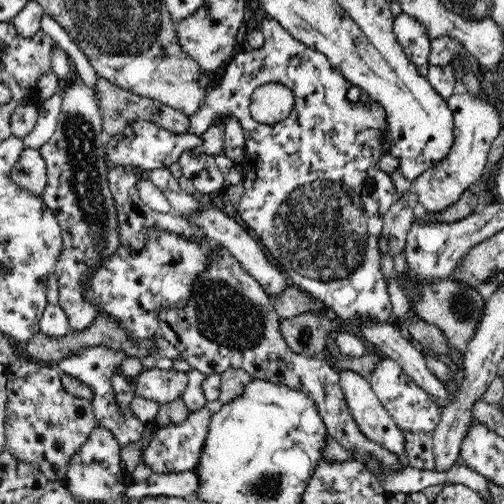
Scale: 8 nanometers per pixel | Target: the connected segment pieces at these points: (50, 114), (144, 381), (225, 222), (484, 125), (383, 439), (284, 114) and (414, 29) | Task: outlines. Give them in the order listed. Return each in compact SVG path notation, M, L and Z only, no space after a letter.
M60 85L55 93L48 99L38 100L38 121L35 130L26 136L26 147L39 149L44 143L50 141L57 128L58 116L62 112L63 85Z
M156 367L142 371L134 380L136 396L158 403L182 397L187 387L187 373L175 368L161 370Z
M210 206L210 208L206 208L204 212L200 212L200 214L192 214L192 216L188 216L188 221L192 221L192 223L198 225L198 227L202 227L202 231L206 233L206 235L210 236L210 238L220 241L222 245L228 247L228 250L238 258L238 261L243 265L243 268L258 282L262 285L266 294L272 293L278 295L281 293L281 290L287 287L287 279L284 278L283 272L278 270L276 266L270 264L270 262L266 259L266 254L264 254L263 246L260 246L259 242L256 242L255 238L252 238L251 233L243 228L242 225L238 223L238 220L235 220L232 217L229 217L228 214Z
M465 91L456 92L448 98L447 104L453 114L454 139L448 154L439 163L425 170L413 180L413 188L418 197L419 209L438 212L456 202L472 184L476 184L487 170L488 154L492 142L498 139L500 124L494 106L469 97Z
M344 370L340 373L340 384L344 395L344 402L348 412L355 420L360 434L364 438L369 438L370 442L385 448L388 452L396 455L396 458L402 465L408 465L406 457L406 437L404 431L396 424L396 421L390 416L390 413L384 408L380 399L376 396L372 385L364 377L350 370Z
M272 81L262 84L250 96L250 115L258 124L273 126L288 120L296 95L287 86Z
M403 13L394 19L393 32L410 63L416 66L427 64L430 56L429 38L416 19Z

